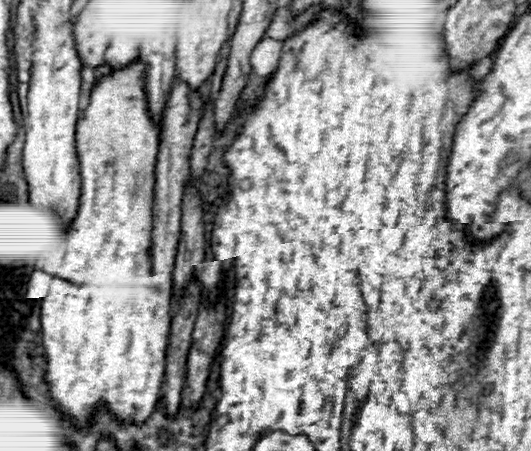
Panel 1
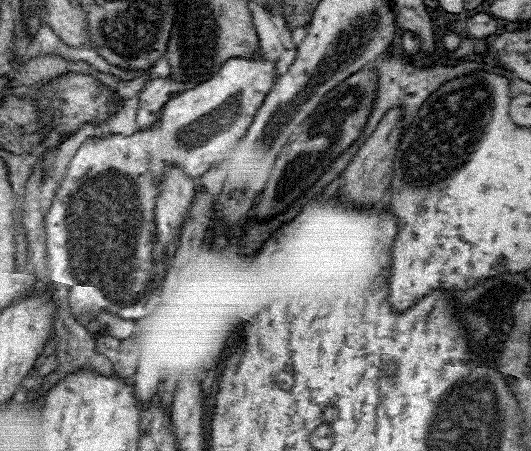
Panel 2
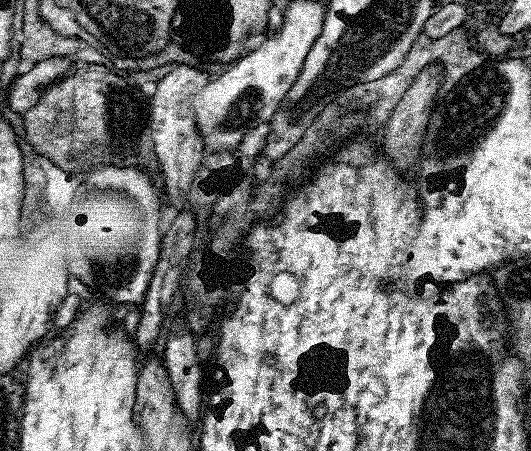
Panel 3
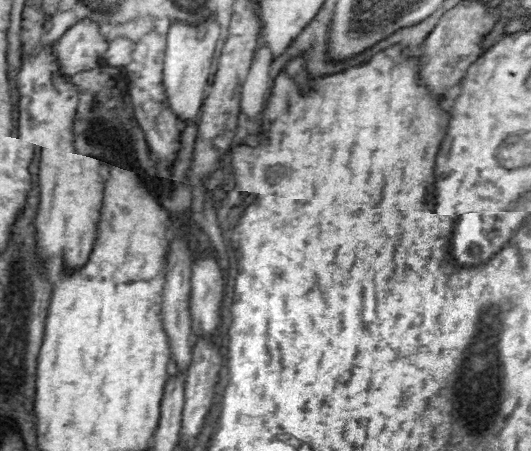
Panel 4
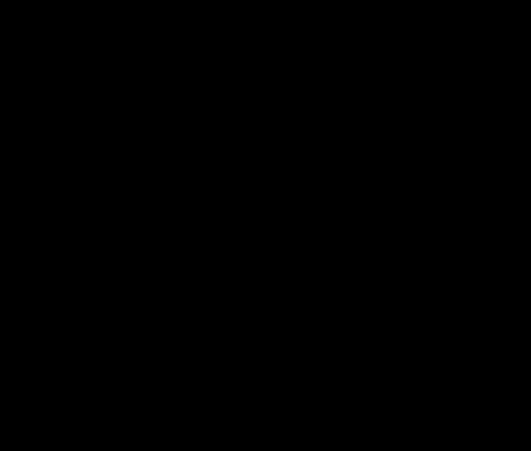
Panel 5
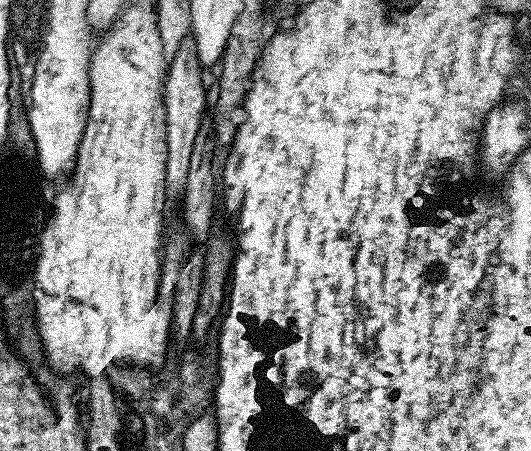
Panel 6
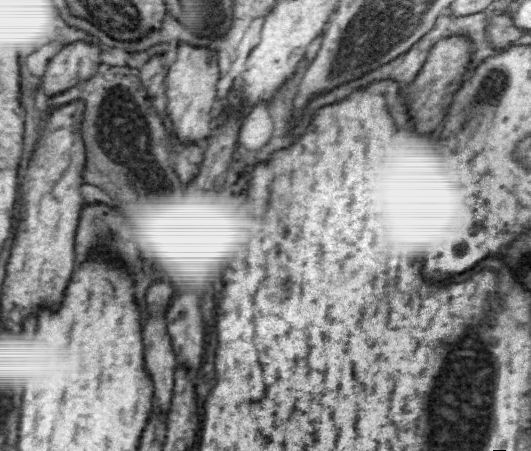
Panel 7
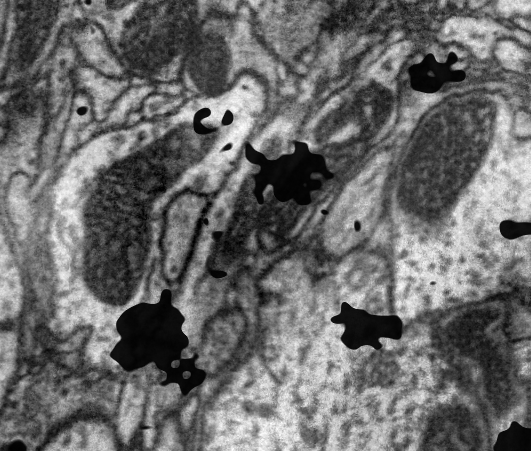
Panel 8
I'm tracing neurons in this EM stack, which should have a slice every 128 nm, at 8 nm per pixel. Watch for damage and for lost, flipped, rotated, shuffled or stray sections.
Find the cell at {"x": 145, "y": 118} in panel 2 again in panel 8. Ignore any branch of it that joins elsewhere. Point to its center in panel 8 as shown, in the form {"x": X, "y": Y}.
{"x": 156, "y": 105}

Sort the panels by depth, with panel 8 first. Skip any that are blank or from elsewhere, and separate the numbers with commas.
8, 2, 3, 7, 4, 1, 6

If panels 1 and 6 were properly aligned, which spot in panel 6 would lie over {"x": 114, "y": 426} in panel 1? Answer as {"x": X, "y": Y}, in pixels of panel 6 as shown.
{"x": 113, "y": 417}

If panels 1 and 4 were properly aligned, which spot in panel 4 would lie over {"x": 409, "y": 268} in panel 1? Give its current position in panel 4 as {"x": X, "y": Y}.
{"x": 412, "y": 271}

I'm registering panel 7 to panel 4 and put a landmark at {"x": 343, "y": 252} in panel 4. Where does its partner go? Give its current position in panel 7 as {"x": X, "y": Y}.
{"x": 330, "y": 251}

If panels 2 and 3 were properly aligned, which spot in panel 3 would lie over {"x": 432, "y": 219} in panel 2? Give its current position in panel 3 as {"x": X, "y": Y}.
{"x": 442, "y": 221}

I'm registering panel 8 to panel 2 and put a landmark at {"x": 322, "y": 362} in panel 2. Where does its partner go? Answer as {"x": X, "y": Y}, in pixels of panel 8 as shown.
{"x": 312, "y": 360}

